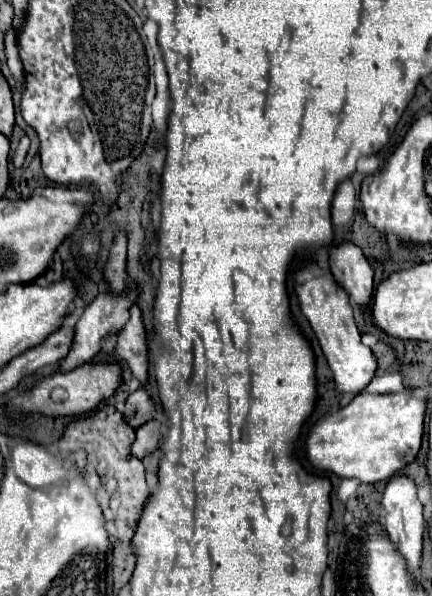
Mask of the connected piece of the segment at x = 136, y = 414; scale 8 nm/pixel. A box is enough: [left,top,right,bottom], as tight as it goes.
[124,389,152,429]

